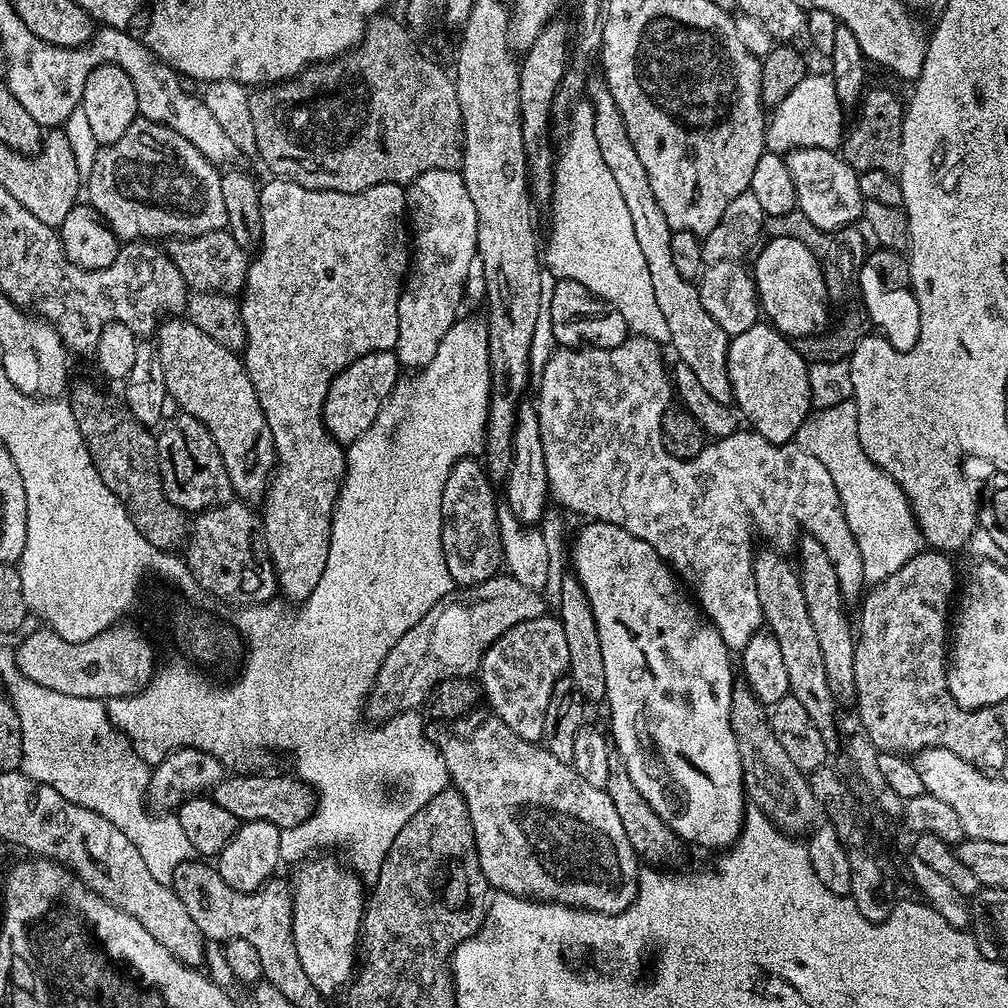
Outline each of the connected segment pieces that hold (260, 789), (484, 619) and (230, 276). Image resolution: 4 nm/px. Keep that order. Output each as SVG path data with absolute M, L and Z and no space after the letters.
M228 774L213 786L210 798L218 802L218 806L234 814L237 822L246 820L270 822L281 830L298 826L306 818L310 818L316 810L318 799L312 785L304 783L292 774L289 776L232 776Z
M507 574L491 576L486 582L465 587L461 592L464 593L460 600L445 598L437 602L413 628L398 638L390 654L386 654L366 701L369 721L383 722L401 712L419 709L434 686L443 680L455 676L475 677L485 650L498 637L546 612L545 597L541 593L529 590Z
M226 230L207 232L197 236L172 238L167 241L168 257L178 266L184 283L198 292L220 292L223 296L239 297L244 291L250 263L249 253Z

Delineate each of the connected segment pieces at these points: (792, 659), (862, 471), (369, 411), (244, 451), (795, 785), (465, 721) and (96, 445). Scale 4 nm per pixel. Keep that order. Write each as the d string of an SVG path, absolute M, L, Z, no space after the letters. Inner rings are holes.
M757 551L752 557L752 577L758 590L760 608L764 612L764 621L776 637L782 658L786 661L786 674L790 678L789 693L802 702L814 726L818 726L818 734L822 736L825 746L830 750L835 749L838 701L830 694L830 686L826 682L826 666L822 662L822 650L818 650L818 634L814 634L814 626L806 610L797 569L793 565L791 568L780 557L783 555L779 551L764 551L768 552Z
M852 399L846 402L838 402L838 406L829 408L817 408L808 413L808 417L802 422L798 430L795 443L805 448L826 470L830 472L830 478L834 480L834 486L840 495L840 505L844 511L846 522L858 542L858 550L862 554L862 566L864 567L864 578L869 585L878 584L881 580L890 578L894 570L902 570L910 558L914 558L925 547L924 537L920 534L920 527L908 504L906 494L880 469L877 464L868 457L858 442L858 410Z
M395 351L371 352L346 366L346 370L342 370L336 375L334 382L330 382L330 390L326 390L324 403L326 430L341 446L350 445L358 438L362 438L362 434L370 430L374 418L378 418L378 410L396 388L396 382L401 376L402 369Z
M186 318L165 319L154 333L154 347L169 397L174 404L176 400L183 415L198 418L210 430L226 474L230 474L233 493L244 502L263 501L276 466L276 451L243 359L233 349L214 342L210 334L202 334Z
M743 682L732 685L730 702L730 726L736 739L738 758L742 762L742 778L747 799L762 814L766 814L781 832L796 838L807 833L817 823L816 799L808 785L805 773L790 762L786 750L774 738L774 730L768 721L769 709ZM801 832L801 834L799 833Z
M472 714L467 718L457 719L454 727L456 727L456 733L453 736L446 737L442 742L439 741L440 757L446 762L451 787L455 788L466 802L470 826L474 830L476 857L489 885L493 889L508 892L511 896L523 896L549 904L566 904L569 908L585 908L587 912L600 912L604 916L625 912L636 897L636 888L640 885L642 864L636 851L630 846L630 838L626 838L626 830L622 830L622 821L618 819L618 810L614 810L614 802L610 802L608 793L598 786L589 786L586 782L582 782L582 778L572 769L571 764L558 762L558 758L554 758L554 754L550 754L548 749L539 743L518 739L496 716L485 714L479 720L476 714Z
M80 380L71 385L66 399L74 410L74 418L78 422L78 430L82 430L82 438L88 447L90 458L108 489L115 494L124 504L126 511L132 515L134 526L138 526L138 534L146 538L155 548L161 550L176 550L176 547L183 545L188 539L190 531L190 520L185 513L181 512L174 502L166 498L164 483L160 477L158 466L158 454L156 453L156 436L153 435L145 425L140 424L134 418L127 404L116 400L108 392L103 392L92 380Z

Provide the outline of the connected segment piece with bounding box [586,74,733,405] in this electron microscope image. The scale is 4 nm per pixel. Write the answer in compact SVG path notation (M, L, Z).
M603 75L587 77L587 96L592 103L590 119L596 145L602 154L602 162L606 162L606 170L610 170L610 174L614 174L614 182L618 182L618 190L626 202L626 210L630 210L630 222L634 222L634 238L638 238L638 247L642 249L642 254L646 257L646 267L650 269L654 298L658 302L658 310L662 310L666 317L666 327L670 330L668 344L676 351L675 359L690 366L702 390L716 402L731 405L732 387L728 377L730 337L702 306L697 285L691 280L682 278L682 274L678 274L678 269L674 266L674 258L670 258L672 228L666 222L666 214L662 214L658 206L658 198L654 198L650 178L646 178L646 170L638 159L638 150L634 150L626 134L622 114L614 102L614 94L610 94L610 86L604 81Z

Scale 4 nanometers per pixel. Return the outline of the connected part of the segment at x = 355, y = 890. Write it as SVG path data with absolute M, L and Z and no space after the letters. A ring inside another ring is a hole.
M324 854L299 865L300 873L292 884L292 925L294 946L298 946L298 958L302 962L302 970L306 970L306 978L314 982L325 998L332 998L335 992L340 994L347 989L358 968L366 888L360 882L352 888L353 877L349 869L340 868L339 862L328 856L331 855Z

